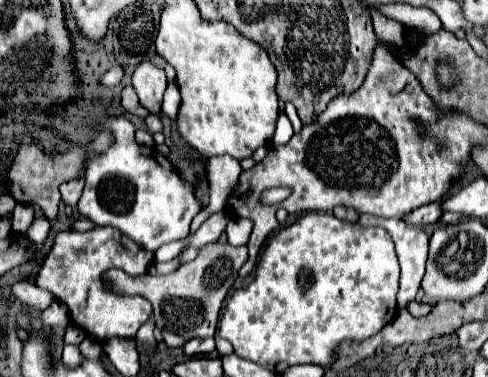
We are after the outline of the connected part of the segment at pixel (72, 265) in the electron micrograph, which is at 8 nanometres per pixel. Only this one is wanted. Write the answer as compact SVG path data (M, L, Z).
M94 227L92 231L62 231L54 235L54 245L44 257L34 285L50 291L60 303L70 309L72 321L98 341L110 337L132 339L140 325L150 317L150 301L140 295L116 295L110 291L106 271L122 269L128 275L144 275L154 261L154 253L142 249L116 227Z

